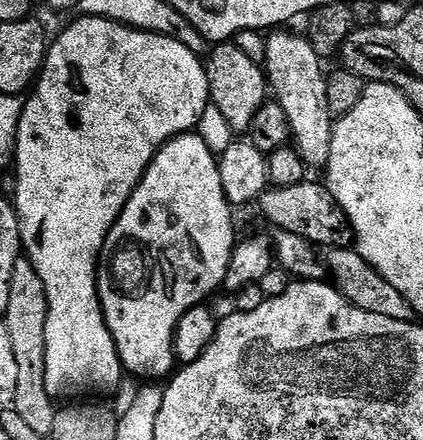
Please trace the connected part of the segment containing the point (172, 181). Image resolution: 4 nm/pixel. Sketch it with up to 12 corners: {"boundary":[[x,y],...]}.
{"boundary":[[164,144],[96,290],[120,364],[167,378],[238,234],[217,154]]}

